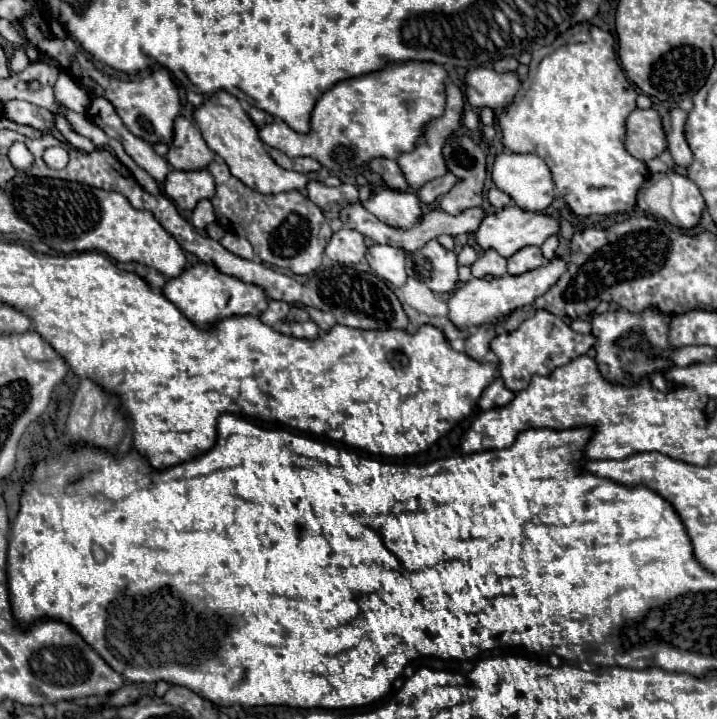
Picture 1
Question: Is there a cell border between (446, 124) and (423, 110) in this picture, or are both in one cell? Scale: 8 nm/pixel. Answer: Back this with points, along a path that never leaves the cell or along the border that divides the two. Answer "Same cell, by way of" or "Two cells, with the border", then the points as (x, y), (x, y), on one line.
Two cells, with the border (397, 161), (401, 155), (414, 150), (417, 139), (421, 136), (425, 125), (432, 118), (437, 118), (444, 113), (446, 107), (445, 79), (448, 78)

